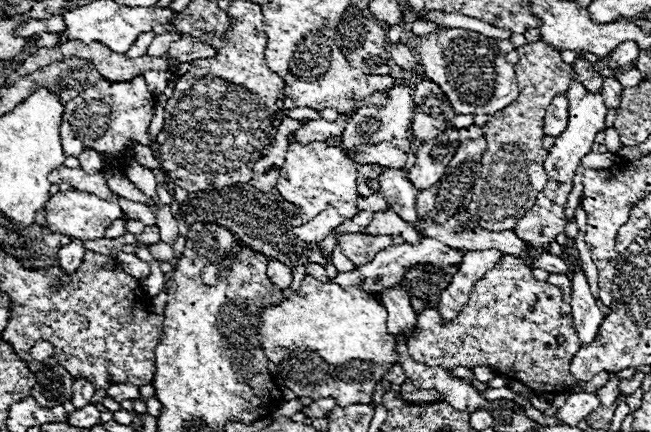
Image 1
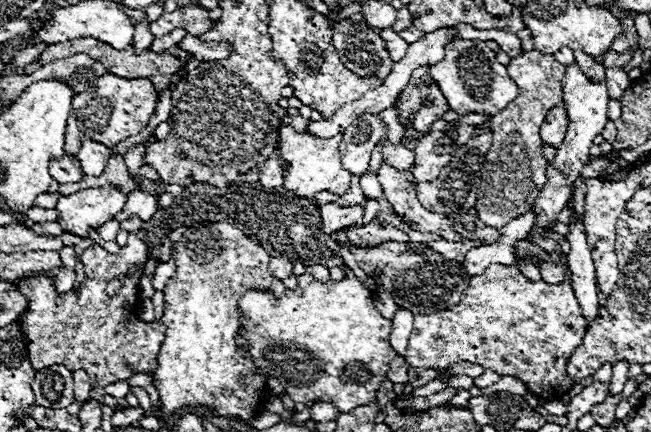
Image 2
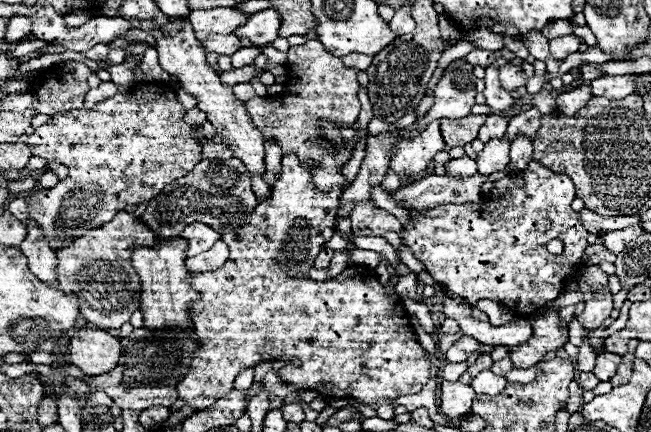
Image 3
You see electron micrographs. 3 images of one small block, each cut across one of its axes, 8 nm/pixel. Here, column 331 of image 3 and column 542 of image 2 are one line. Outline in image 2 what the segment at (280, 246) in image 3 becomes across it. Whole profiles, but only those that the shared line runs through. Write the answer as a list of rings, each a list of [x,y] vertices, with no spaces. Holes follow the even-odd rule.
[[[572,62],[566,68],[566,76],[564,76],[564,106],[568,112],[568,132],[562,140],[562,144],[556,148],[556,158],[552,164],[548,164],[546,168],[546,176],[548,182],[544,186],[544,190],[540,192],[536,204],[534,204],[534,212],[536,212],[536,222],[530,230],[530,234],[540,234],[544,238],[546,228],[554,228],[556,226],[556,218],[558,214],[564,210],[566,202],[572,198],[572,188],[574,188],[574,180],[580,176],[580,170],[588,164],[588,148],[592,146],[592,140],[596,134],[602,132],[604,124],[608,122],[608,114],[606,114],[606,106],[608,106],[608,90],[606,90],[606,82],[590,82],[580,68],[576,66],[576,62]],[[492,266],[482,276],[474,276],[464,300],[452,310],[416,314],[406,362],[438,370],[446,370],[454,362],[472,362],[526,382],[528,390],[544,400],[562,398],[576,384],[568,376],[566,364],[586,332],[570,278],[562,284],[524,284],[524,274],[508,276],[506,270]]]

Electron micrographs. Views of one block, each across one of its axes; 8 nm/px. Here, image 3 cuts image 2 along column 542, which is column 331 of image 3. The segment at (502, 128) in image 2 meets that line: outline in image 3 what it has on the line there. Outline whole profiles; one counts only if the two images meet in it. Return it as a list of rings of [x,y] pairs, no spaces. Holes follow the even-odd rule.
[[[308,40],[306,44],[302,46],[292,46],[288,50],[288,82],[286,82],[286,94],[276,100],[276,102],[268,102],[260,96],[254,96],[252,100],[246,100],[244,106],[246,106],[246,112],[252,120],[252,124],[264,134],[264,138],[274,138],[280,146],[282,146],[282,152],[294,152],[300,160],[306,160],[306,158],[312,158],[314,162],[318,162],[318,166],[312,170],[312,180],[316,184],[316,188],[328,192],[334,184],[346,184],[346,178],[340,174],[342,166],[350,160],[348,152],[344,148],[336,148],[336,154],[328,154],[326,150],[318,148],[318,146],[312,146],[310,142],[310,136],[318,136],[322,138],[320,134],[320,122],[322,120],[330,120],[338,126],[344,126],[344,124],[354,124],[358,120],[358,114],[360,114],[360,100],[358,100],[358,90],[360,90],[360,84],[358,84],[358,70],[354,68],[346,68],[338,56],[332,56],[330,52],[324,50],[324,46],[318,42],[318,40]]]

